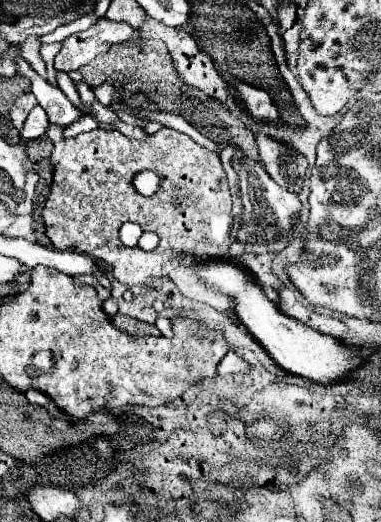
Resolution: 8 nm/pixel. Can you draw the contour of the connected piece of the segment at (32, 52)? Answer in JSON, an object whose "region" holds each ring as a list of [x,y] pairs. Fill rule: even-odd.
{"region":[[[29,36],[21,46],[23,46],[23,58],[29,62],[29,66],[31,66],[41,78],[47,80],[47,68],[45,68],[45,62],[43,62],[41,54],[39,54],[39,48],[41,48],[39,38],[37,38],[37,36]]]}

